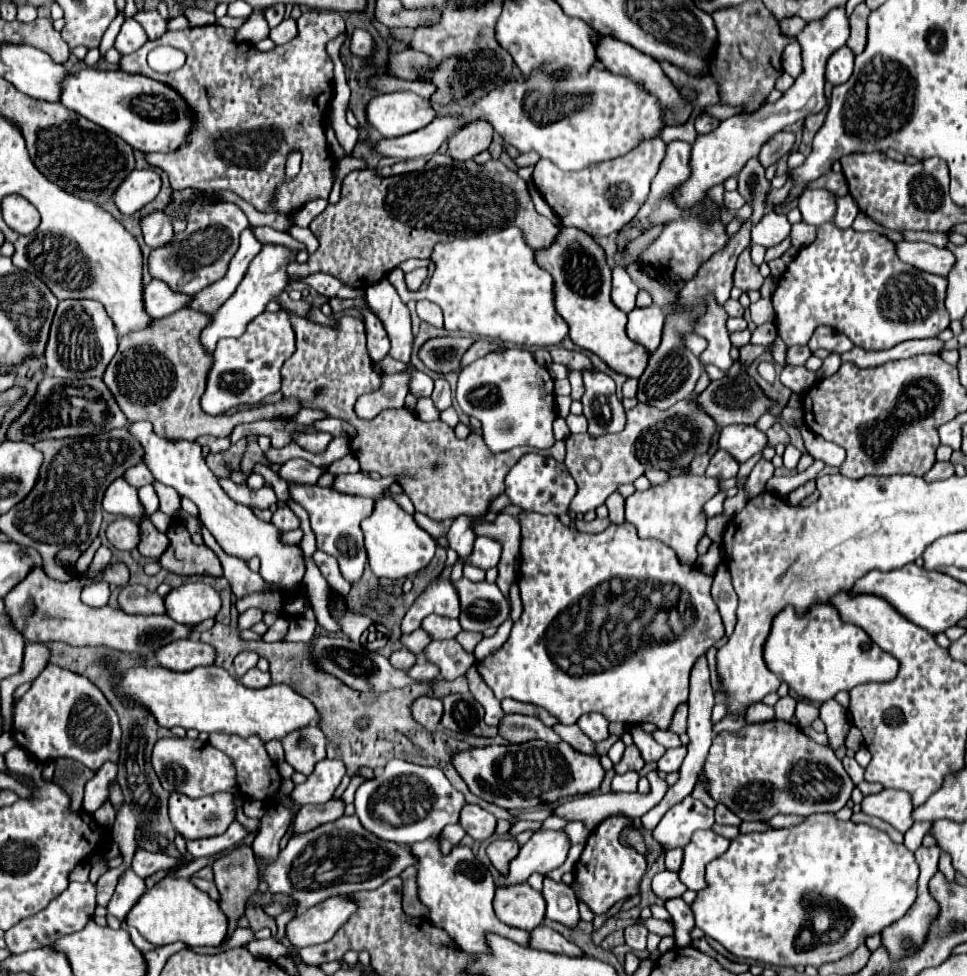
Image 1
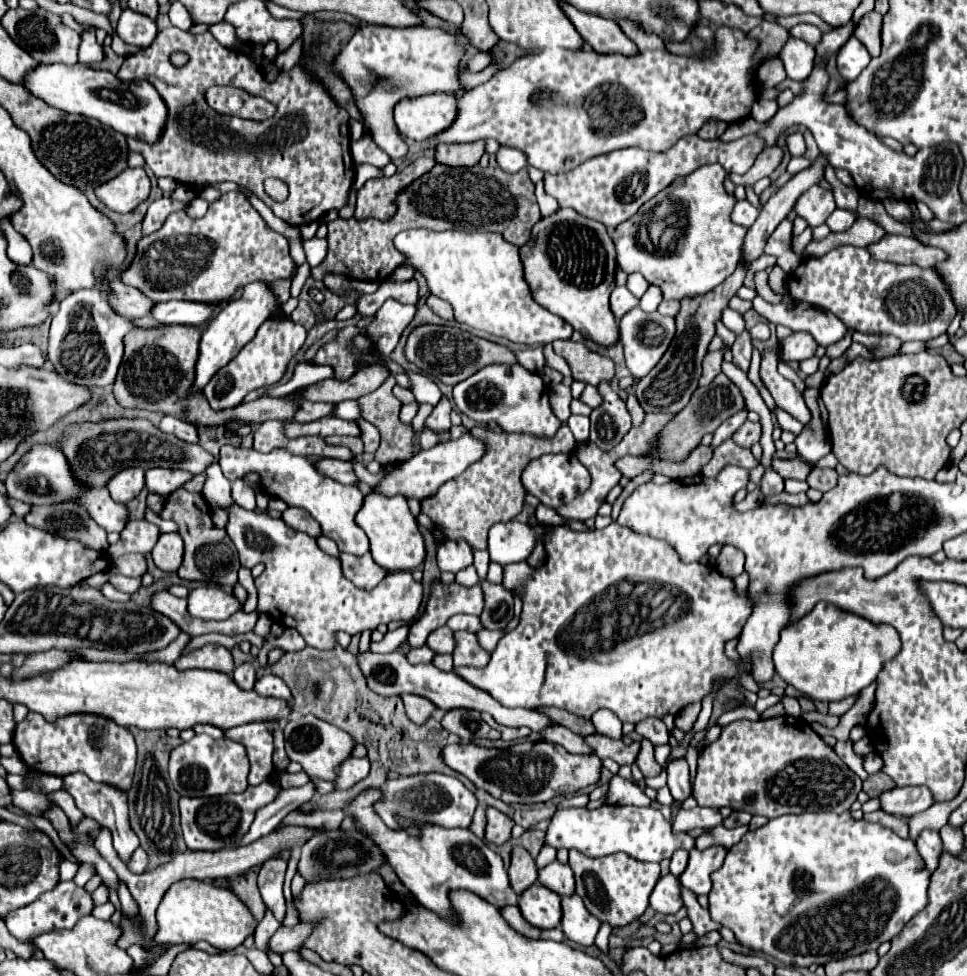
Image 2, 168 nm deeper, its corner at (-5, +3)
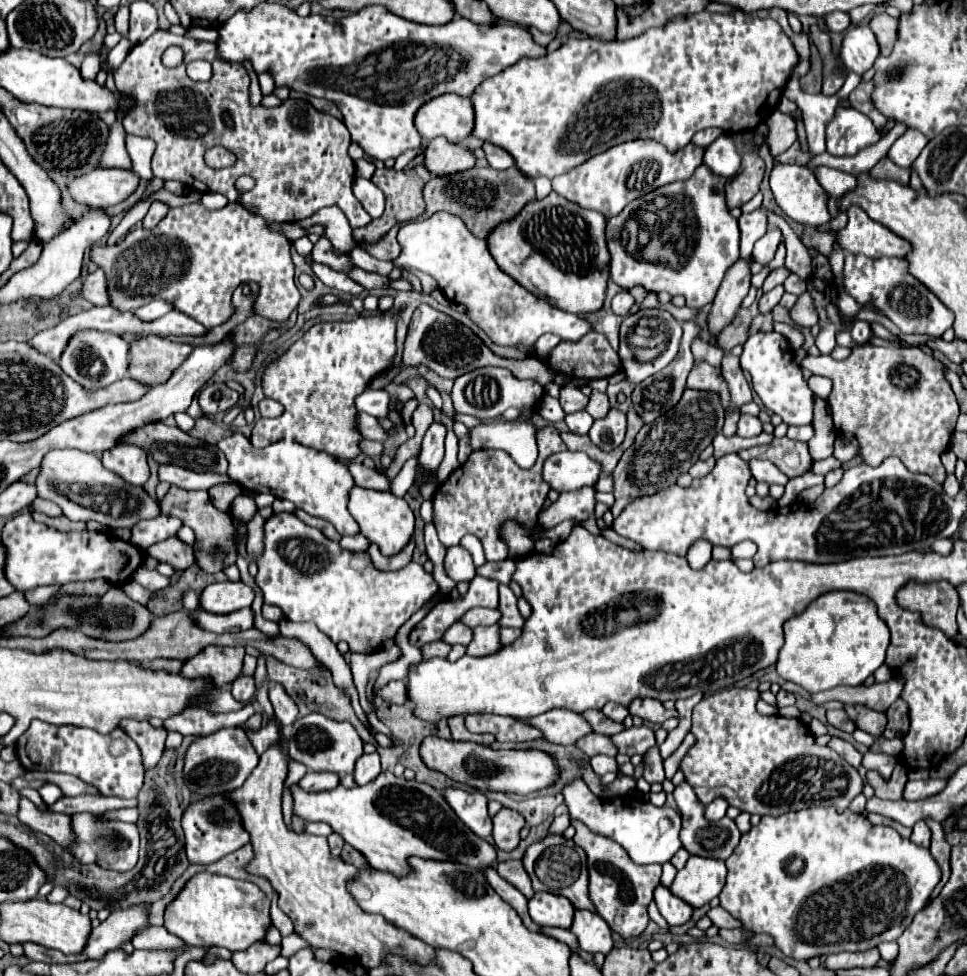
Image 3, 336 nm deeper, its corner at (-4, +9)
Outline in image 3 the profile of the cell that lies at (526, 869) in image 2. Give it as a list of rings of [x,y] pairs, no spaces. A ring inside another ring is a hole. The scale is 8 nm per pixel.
[[[507,860],[497,864],[497,872],[501,878],[505,878],[509,884],[513,884],[525,898],[533,896],[533,888],[531,888],[531,878],[523,868],[521,860]]]

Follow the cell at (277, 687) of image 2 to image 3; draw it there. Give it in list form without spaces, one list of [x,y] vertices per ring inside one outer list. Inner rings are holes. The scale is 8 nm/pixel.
[[[271,684],[269,686],[269,700],[273,704],[275,716],[281,720],[281,724],[285,728],[289,728],[291,722],[295,722],[295,718],[297,718],[297,706],[289,698],[289,694],[283,690],[281,684]]]

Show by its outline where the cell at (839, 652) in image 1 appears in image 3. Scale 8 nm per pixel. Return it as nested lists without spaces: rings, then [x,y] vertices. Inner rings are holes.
[[[847,590],[827,592],[813,600],[803,614],[785,622],[785,644],[779,652],[777,674],[789,682],[799,684],[807,692],[823,692],[841,684],[859,686],[885,662],[887,646],[889,646],[887,624],[879,618],[877,606],[869,598]]]

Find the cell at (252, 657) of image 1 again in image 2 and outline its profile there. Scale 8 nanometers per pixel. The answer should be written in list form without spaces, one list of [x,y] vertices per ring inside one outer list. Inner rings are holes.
[[[246,662],[246,664],[238,666],[238,668],[234,670],[232,678],[234,678],[234,682],[236,682],[242,690],[252,690],[252,688],[254,688],[254,682],[256,682],[256,668],[254,668],[254,664]]]

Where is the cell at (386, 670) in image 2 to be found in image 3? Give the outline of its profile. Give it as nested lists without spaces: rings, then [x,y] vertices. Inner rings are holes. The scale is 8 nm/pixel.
[[[549,710],[547,714],[523,718],[521,722],[539,728],[549,742],[557,744],[575,744],[577,738],[591,732],[589,724],[571,710]]]

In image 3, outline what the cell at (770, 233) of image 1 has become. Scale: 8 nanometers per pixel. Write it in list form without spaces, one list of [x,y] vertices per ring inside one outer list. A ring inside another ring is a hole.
[[[767,228],[765,236],[755,242],[755,248],[753,248],[755,260],[761,264],[767,264],[775,256],[779,242],[781,242],[781,230],[779,228]]]

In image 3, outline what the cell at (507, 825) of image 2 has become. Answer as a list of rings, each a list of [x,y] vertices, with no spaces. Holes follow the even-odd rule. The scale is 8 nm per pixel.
[[[501,808],[493,816],[493,840],[499,850],[513,850],[519,844],[519,830],[525,826],[523,816],[517,810]]]

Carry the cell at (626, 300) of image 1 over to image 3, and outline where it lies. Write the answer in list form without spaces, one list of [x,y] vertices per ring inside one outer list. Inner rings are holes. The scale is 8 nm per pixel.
[[[621,290],[621,292],[613,298],[611,306],[613,306],[613,312],[615,312],[615,314],[627,316],[629,310],[631,310],[631,306],[633,306],[633,296],[631,296],[627,290]]]

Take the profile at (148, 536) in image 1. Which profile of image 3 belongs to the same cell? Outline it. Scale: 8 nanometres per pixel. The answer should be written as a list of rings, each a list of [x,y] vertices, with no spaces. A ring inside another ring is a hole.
[[[177,536],[167,538],[163,542],[157,542],[155,546],[147,548],[147,552],[155,560],[171,564],[177,572],[181,572],[193,564],[193,548],[185,542],[181,542]]]

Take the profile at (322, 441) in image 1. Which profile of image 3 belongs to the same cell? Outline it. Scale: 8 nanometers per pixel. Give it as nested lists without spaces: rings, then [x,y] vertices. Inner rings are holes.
[[[363,438],[363,440],[359,442],[359,448],[361,448],[361,452],[363,452],[365,456],[369,456],[369,458],[379,456],[381,450],[383,450],[381,442],[373,442],[373,440],[367,440],[367,438]]]

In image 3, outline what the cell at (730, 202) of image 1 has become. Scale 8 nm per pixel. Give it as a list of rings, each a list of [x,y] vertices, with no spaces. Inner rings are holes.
[[[757,208],[749,214],[739,216],[739,230],[741,230],[741,258],[747,258],[753,250],[753,244],[765,234],[767,230],[767,216],[763,208]]]

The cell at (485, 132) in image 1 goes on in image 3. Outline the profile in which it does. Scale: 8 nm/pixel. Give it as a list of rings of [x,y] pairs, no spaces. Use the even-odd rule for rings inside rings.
[[[435,138],[425,148],[425,166],[431,174],[453,174],[475,166],[475,156],[463,144]]]

